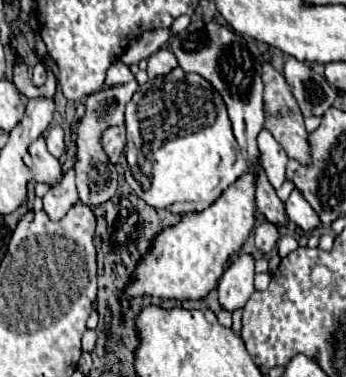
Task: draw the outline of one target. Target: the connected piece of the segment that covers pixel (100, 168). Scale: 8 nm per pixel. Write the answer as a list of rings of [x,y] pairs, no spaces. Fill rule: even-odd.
[[[136,80],[104,88],[100,92],[94,92],[92,96],[86,98],[86,112],[76,124],[76,154],[74,154],[74,172],[76,172],[76,186],[78,186],[78,196],[84,204],[88,206],[98,206],[106,200],[110,200],[116,194],[118,186],[118,174],[110,158],[106,156],[102,148],[102,134],[104,130],[112,126],[124,126],[124,106],[132,98],[134,92],[140,90],[140,84]]]

